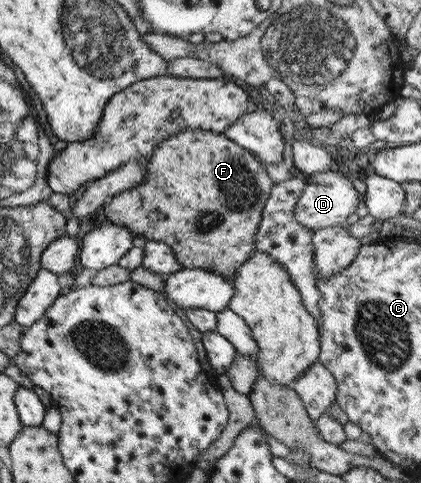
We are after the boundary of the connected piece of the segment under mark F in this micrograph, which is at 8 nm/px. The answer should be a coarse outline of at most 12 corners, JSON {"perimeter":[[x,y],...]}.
{"perimeter":[[222,133],[158,143],[106,221],[233,277],[272,180]]}

